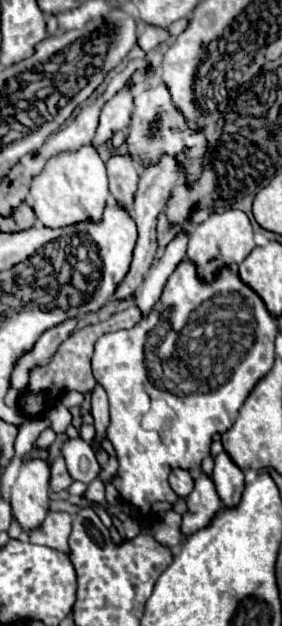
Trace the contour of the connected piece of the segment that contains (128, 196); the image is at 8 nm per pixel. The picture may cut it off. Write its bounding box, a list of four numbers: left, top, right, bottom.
[107,154,139,210]

